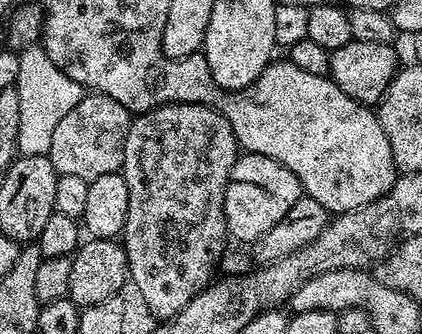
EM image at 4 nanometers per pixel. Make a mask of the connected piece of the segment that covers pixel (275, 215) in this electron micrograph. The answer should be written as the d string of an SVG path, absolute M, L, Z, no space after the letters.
M244 153L230 169L224 194L224 223L231 238L251 245L258 237L286 219L290 209L301 199L302 188L298 177L274 157Z

